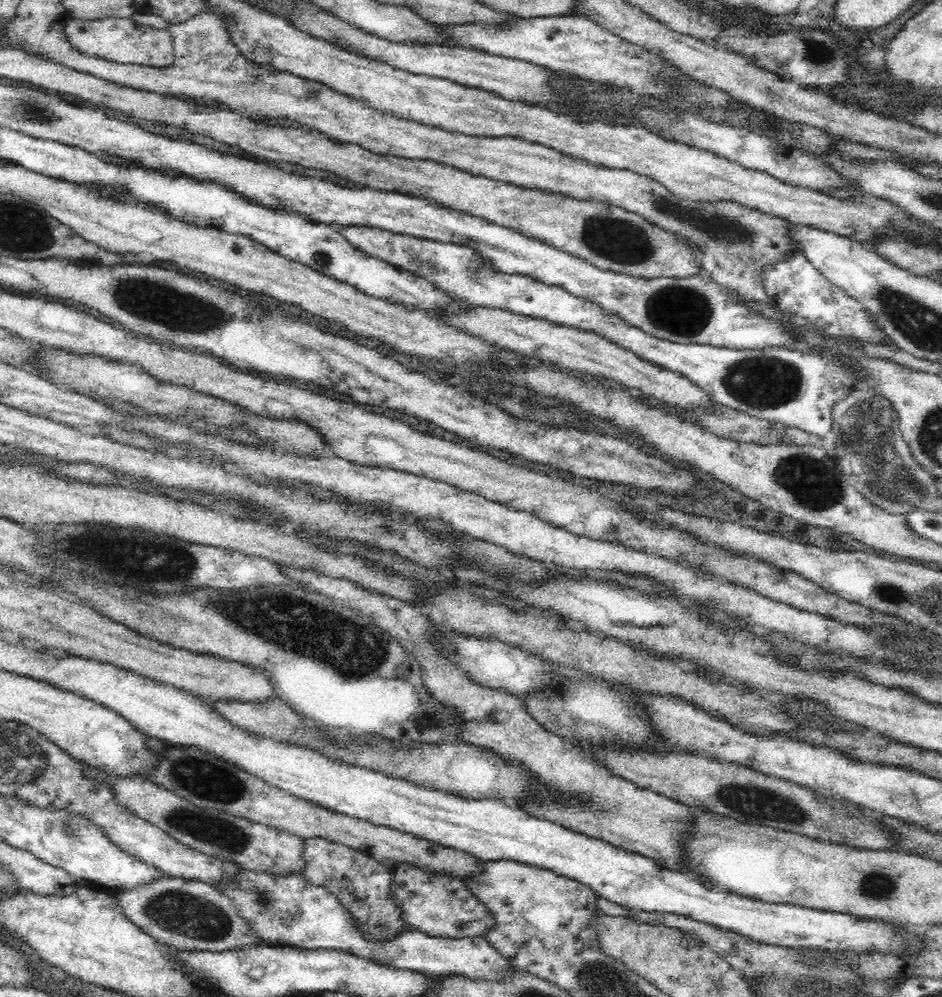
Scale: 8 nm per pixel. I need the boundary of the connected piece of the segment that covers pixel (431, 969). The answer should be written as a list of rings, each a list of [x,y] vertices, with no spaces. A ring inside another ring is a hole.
[[[240,867],[235,873],[224,873],[213,887],[232,901],[232,907],[244,918],[248,929],[268,944],[342,950],[378,965],[415,971],[426,978],[460,974],[496,980],[506,976],[508,970],[514,970],[504,956],[480,936],[448,939],[410,929],[398,932],[390,940],[373,940],[328,887],[308,882],[300,871],[276,875],[270,871]]]

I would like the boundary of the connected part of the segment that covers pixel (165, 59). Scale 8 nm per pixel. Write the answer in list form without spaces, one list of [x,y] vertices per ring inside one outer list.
[[[108,17],[98,20],[69,18],[64,25],[68,42],[76,50],[121,63],[149,67],[168,66],[174,58],[174,39],[168,29],[157,29],[129,18]]]

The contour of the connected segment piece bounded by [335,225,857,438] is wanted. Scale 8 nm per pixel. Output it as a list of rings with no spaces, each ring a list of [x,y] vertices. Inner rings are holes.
[[[360,225],[335,226],[337,231],[356,250],[383,260],[391,264],[398,272],[409,272],[427,280],[436,290],[445,292],[452,300],[459,300],[470,307],[485,306],[504,308],[516,314],[532,316],[537,319],[546,319],[556,324],[573,326],[588,331],[594,331],[621,347],[636,353],[641,359],[652,361],[671,371],[678,371],[688,377],[693,383],[702,387],[704,391],[724,407],[743,412],[746,415],[768,423],[782,423],[800,428],[804,432],[824,438],[833,429],[832,410],[840,400],[846,400],[852,392],[856,392],[857,380],[848,373],[842,363],[828,359],[826,355],[812,351],[798,351],[786,347],[773,346],[756,350],[716,348],[707,344],[676,344],[667,340],[660,340],[655,336],[627,324],[616,314],[603,314],[598,303],[588,299],[578,298],[562,288],[544,284],[534,280],[531,276],[521,274],[508,274],[497,271],[486,257],[476,249],[456,244],[443,243],[437,240],[428,240],[398,234],[380,227],[367,227]]]

